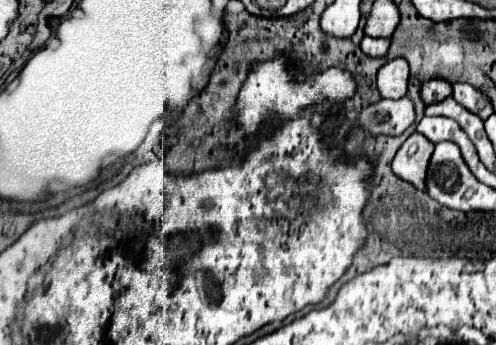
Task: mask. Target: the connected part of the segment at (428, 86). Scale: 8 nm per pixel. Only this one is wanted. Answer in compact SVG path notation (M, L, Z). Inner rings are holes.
M427 80L421 82L421 98L425 104L433 104L437 100L443 100L445 96L451 94L451 84L447 80Z

